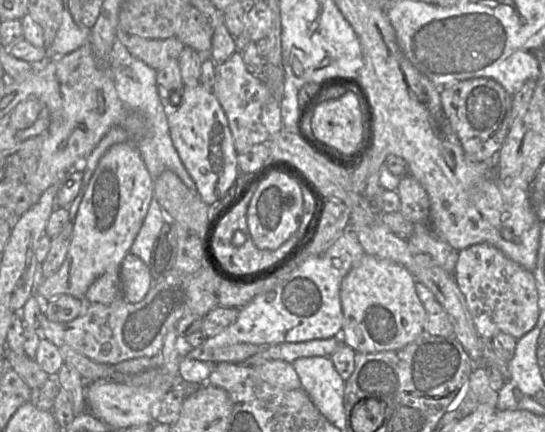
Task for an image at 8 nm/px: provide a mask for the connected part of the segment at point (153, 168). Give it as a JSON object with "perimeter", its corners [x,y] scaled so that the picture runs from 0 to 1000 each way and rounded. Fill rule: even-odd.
{"perimeter":[[[215,86],[207,100],[198,157],[220,234],[240,255],[262,266],[268,278],[268,308],[259,322],[242,322],[242,331],[255,347],[279,417],[283,419],[299,396],[314,394],[349,440],[361,447],[360,426],[334,377],[312,315],[306,262],[295,238],[286,197],[288,162],[242,130],[228,106],[224,86]]]}

